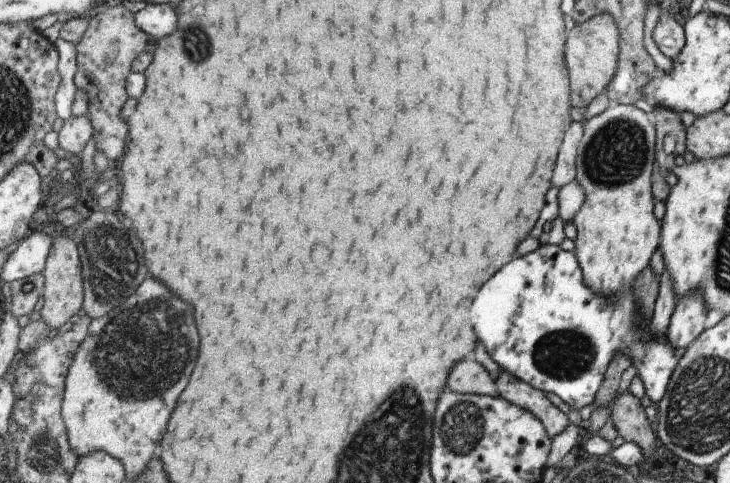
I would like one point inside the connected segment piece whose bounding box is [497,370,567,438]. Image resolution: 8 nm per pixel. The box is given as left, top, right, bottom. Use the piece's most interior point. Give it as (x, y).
(517, 392)

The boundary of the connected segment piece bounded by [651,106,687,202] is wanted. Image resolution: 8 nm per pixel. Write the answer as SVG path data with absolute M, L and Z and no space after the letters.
M655 106L651 114L653 126L655 126L655 160L653 160L653 170L651 170L651 196L655 202L665 202L669 196L669 186L665 178L669 176L667 164L661 162L665 160L663 156L677 152L683 154L685 148L685 126L681 124L681 114L675 114L673 110Z

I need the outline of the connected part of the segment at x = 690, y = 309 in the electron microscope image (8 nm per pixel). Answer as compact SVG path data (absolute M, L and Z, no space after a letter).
M687 292L675 304L675 310L669 318L665 340L673 346L675 354L681 358L687 346L703 332L705 322L705 302L699 292Z

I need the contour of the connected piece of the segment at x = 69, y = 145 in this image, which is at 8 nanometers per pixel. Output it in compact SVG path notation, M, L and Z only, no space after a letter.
M81 116L81 118L73 118L65 122L63 130L59 132L59 146L63 152L69 152L77 158L81 158L83 148L87 146L89 140L93 140L93 124L89 116Z

